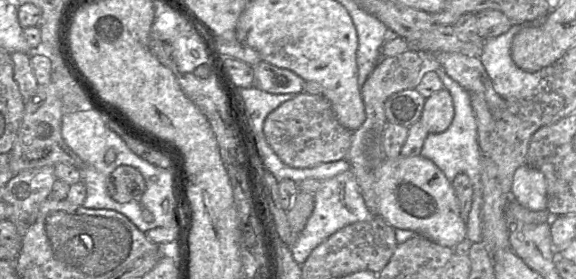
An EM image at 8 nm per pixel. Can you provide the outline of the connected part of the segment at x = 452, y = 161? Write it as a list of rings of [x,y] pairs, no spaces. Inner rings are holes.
[[[423,52],[420,56],[425,60],[425,72],[436,71],[443,86],[450,93],[453,100],[454,117],[447,130],[442,133],[428,133],[421,150],[421,156],[431,160],[446,176],[447,180],[453,183],[456,175],[466,174],[473,187],[473,202],[467,221],[466,238],[473,243],[482,243],[482,205],[483,187],[481,182],[481,159],[482,153],[479,149],[477,124],[471,105],[469,92],[464,90],[456,81],[450,78],[446,71],[440,66],[435,57],[427,57]]]

